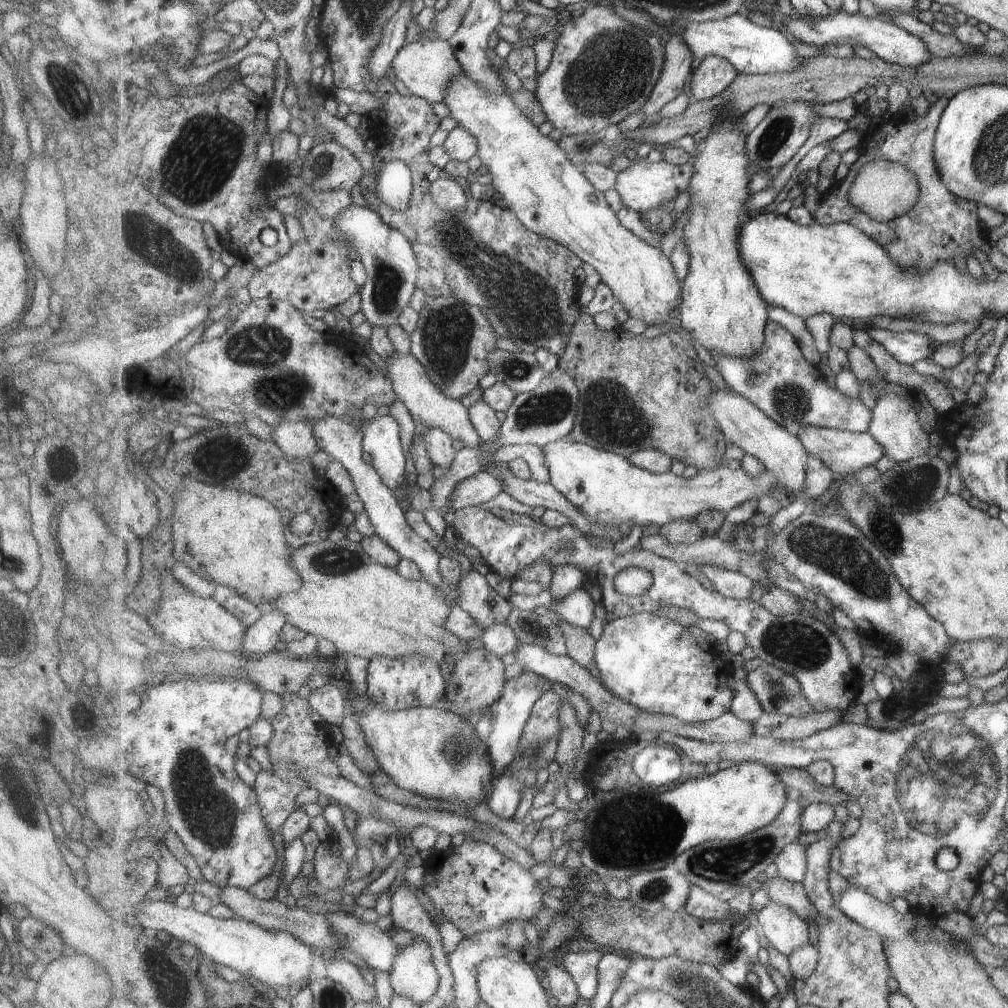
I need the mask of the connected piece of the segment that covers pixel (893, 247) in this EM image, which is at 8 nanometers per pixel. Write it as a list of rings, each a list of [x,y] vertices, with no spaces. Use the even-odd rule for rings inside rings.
[[[938,98],[933,106],[930,106],[926,116],[916,116],[914,120],[905,121],[901,118],[892,121],[893,128],[886,138],[875,142],[869,136],[860,140],[858,147],[859,157],[850,166],[850,171],[842,181],[824,192],[823,200],[817,204],[817,212],[814,214],[816,222],[823,226],[831,224],[847,223],[861,232],[873,237],[879,242],[901,266],[905,268],[931,268],[935,260],[941,262],[956,262],[954,258],[967,259],[974,256],[975,251],[983,251],[988,234],[983,230],[983,224],[978,214],[978,204],[959,198],[945,186],[941,180],[940,170],[934,153],[935,136],[939,126],[939,120],[949,99]],[[885,159],[891,162],[907,165],[920,182],[919,204],[911,212],[898,216],[891,222],[877,222],[869,214],[856,208],[849,200],[849,192],[853,188],[856,176],[873,160]]]

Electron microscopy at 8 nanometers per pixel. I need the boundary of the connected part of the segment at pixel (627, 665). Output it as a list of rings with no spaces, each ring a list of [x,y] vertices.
[[[649,612],[616,618],[604,625],[603,636],[595,644],[595,664],[603,678],[600,683],[613,696],[645,711],[671,715],[691,724],[709,722],[731,711],[733,690],[728,685],[733,673],[731,663],[719,660],[713,652],[705,652],[687,626],[677,620]]]

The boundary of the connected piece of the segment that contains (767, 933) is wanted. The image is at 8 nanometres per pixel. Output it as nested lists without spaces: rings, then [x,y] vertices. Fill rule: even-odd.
[[[770,901],[762,908],[756,923],[771,946],[788,958],[809,942],[809,923],[795,910],[777,902]]]

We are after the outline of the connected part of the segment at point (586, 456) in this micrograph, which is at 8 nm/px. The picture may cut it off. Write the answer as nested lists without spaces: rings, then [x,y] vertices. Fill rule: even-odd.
[[[571,436],[543,447],[549,464],[551,483],[575,508],[587,514],[589,522],[619,528],[621,524],[664,527],[676,520],[694,520],[703,510],[717,510],[727,514],[735,506],[771,494],[775,488],[783,488],[781,482],[766,470],[761,476],[749,476],[741,466],[737,470],[725,464],[719,470],[697,472],[691,478],[677,476],[673,472],[652,473],[643,470],[620,454],[593,448],[583,442],[575,442]]]

